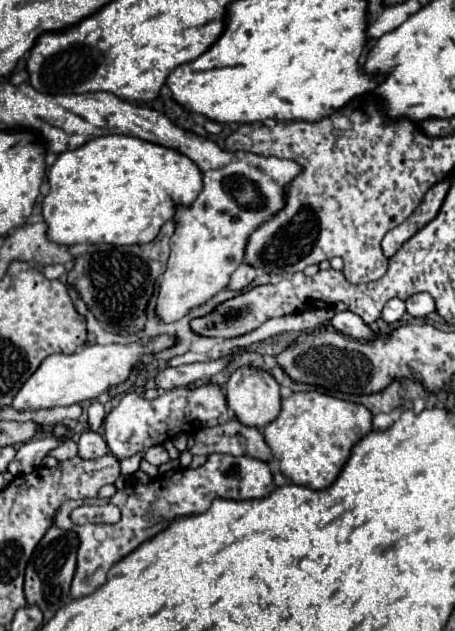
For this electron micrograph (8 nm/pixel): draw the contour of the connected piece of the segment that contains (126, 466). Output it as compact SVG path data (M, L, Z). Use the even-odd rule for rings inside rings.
M140 452L140 454L132 456L132 458L126 458L126 460L122 462L122 474L124 474L124 476L130 476L130 474L138 472L142 460L144 460L144 452Z

